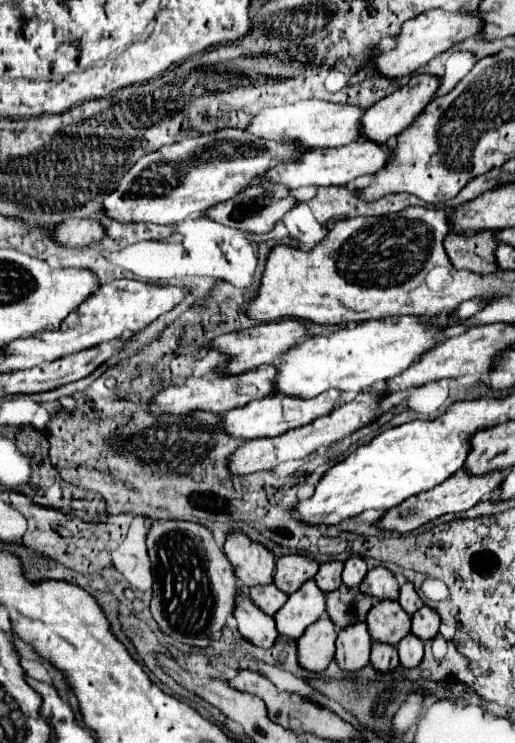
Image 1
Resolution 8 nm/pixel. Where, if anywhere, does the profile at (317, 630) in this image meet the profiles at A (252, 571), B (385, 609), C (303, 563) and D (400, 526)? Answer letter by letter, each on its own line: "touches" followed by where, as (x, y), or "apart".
A: apart
B: apart
C: apart
D: apart

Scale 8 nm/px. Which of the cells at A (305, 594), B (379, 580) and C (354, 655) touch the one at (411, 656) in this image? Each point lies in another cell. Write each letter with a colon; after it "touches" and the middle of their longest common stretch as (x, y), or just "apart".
A: apart
B: apart
C: apart

